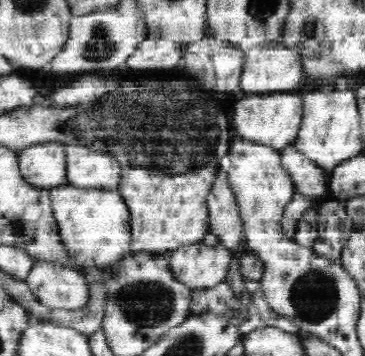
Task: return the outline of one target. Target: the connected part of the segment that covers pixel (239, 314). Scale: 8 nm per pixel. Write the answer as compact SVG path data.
M238 259L235 266L232 267L231 274L228 275L227 279L224 279L223 283L209 288L195 288L194 300L195 305L192 313L219 312L220 315L227 316L239 328L240 333L244 335L267 327L279 327L284 331L289 331L289 333L301 333L301 329L290 319L272 313L272 309L264 301L264 294L260 293L260 284L258 282L243 282L239 273Z

